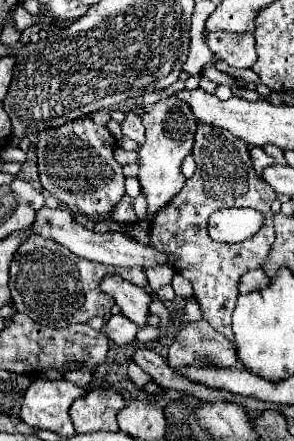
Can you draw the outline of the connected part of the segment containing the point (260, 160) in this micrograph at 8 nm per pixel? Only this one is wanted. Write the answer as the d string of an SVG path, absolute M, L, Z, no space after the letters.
M249 147L249 153L251 153L251 161L253 161L253 167L255 171L261 175L261 171L269 165L273 165L275 161L261 149L261 147Z

